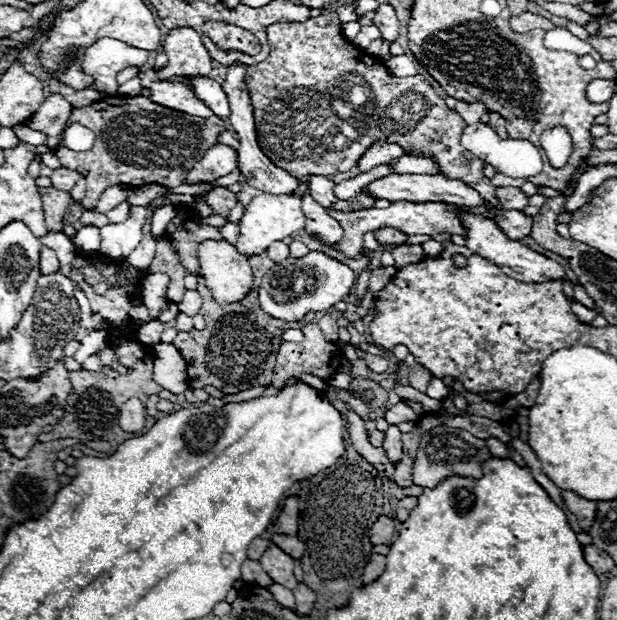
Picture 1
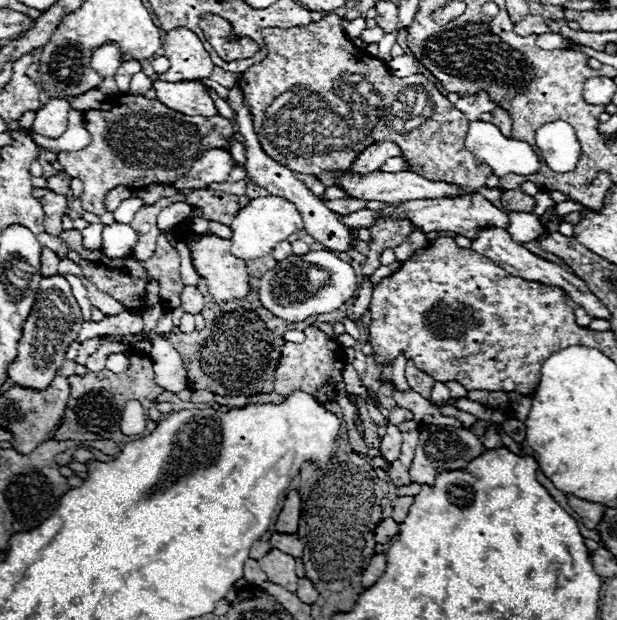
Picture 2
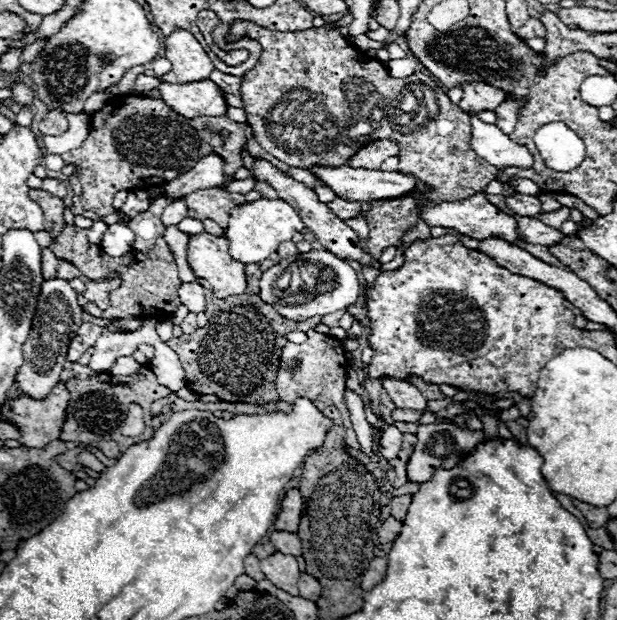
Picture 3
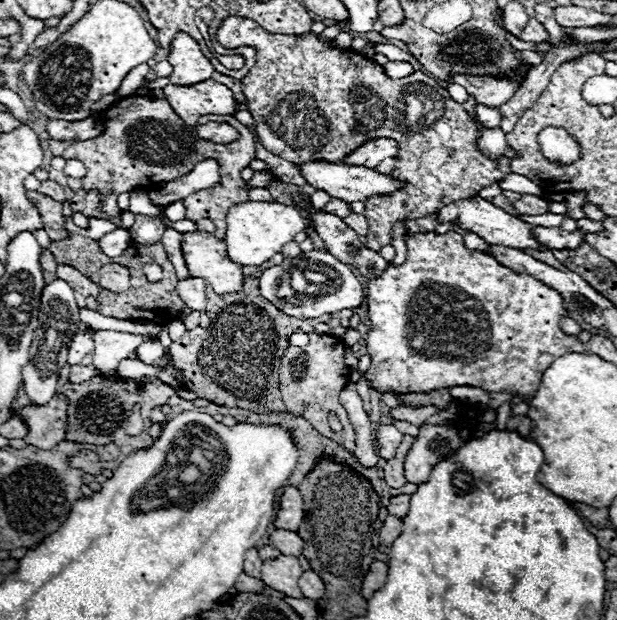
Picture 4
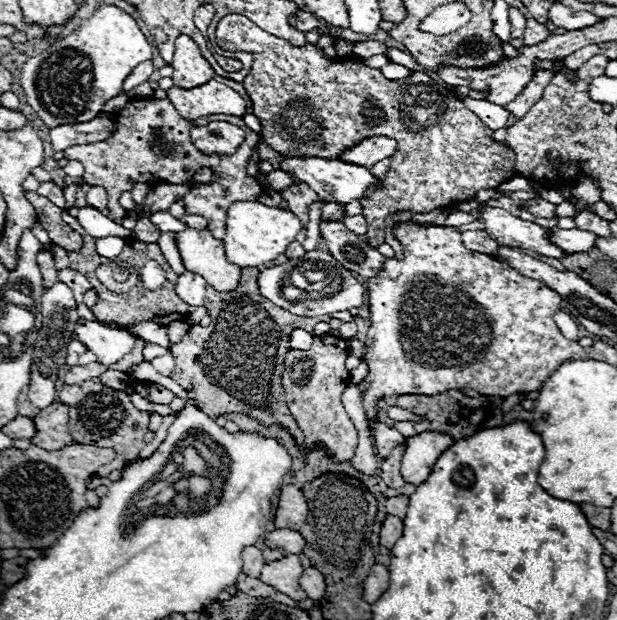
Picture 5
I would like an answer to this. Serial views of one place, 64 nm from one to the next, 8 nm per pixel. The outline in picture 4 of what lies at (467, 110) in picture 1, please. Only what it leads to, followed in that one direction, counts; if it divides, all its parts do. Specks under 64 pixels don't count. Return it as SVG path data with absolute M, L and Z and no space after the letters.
M520 70L520 76L514 82L510 82L508 78L468 76L468 74L452 74L448 82L464 86L470 92L470 96L474 96L474 100L480 104L500 106L514 96L514 92L520 88L524 78L526 78L526 70Z

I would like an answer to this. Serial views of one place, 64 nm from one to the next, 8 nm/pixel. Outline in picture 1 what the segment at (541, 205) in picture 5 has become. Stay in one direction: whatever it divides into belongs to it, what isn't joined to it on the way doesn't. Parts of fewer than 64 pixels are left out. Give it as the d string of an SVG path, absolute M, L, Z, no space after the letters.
M496 188L496 196L504 210L524 210L528 196L520 188Z

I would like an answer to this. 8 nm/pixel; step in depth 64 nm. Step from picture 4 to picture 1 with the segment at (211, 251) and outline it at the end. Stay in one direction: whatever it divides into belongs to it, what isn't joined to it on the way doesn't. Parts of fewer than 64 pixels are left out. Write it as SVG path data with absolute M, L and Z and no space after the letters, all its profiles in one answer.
M204 240L198 246L198 262L200 262L200 276L206 280L206 286L212 294L212 298L218 304L232 304L252 290L252 270L248 266L246 256L238 256L236 248L226 240Z

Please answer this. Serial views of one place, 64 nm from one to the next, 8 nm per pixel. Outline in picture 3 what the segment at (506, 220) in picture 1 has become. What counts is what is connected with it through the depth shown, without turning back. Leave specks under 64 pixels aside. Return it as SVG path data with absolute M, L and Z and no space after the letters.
M514 216L514 218L518 220L520 234L522 234L524 240L530 242L530 244L556 246L558 242L562 242L562 240L566 238L560 230L546 226L546 224L542 224L540 220L536 220L536 218L528 218L528 216Z

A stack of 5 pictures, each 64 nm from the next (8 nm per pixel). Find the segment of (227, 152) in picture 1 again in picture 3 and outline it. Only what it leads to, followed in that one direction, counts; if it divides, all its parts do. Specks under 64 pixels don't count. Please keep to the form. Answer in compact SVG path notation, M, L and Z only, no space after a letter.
M210 154L198 160L188 172L178 176L172 182L166 182L160 186L160 196L164 198L184 198L190 192L204 190L204 188L214 188L224 184L224 170L222 170L222 158Z

